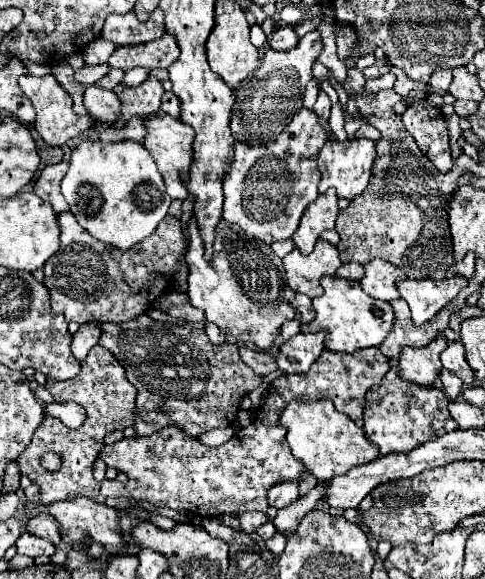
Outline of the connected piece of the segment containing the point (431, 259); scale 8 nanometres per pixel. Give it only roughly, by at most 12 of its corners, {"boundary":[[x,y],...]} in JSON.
{"boundary":[[345,89],[379,129],[369,187],[340,210],[343,263],[379,257],[411,279],[453,263],[459,173],[425,159],[393,89]]}

